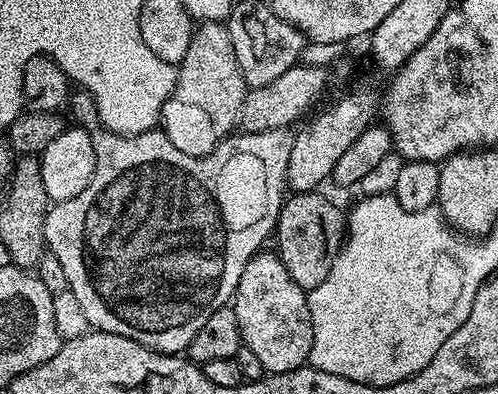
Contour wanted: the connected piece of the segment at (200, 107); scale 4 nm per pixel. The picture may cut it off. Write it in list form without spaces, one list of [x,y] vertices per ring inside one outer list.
[[[222,21],[203,22],[195,30],[177,72],[176,85],[162,106],[160,127],[180,153],[204,157],[239,126],[246,105],[248,88],[236,61],[236,49],[232,49],[229,26]]]

